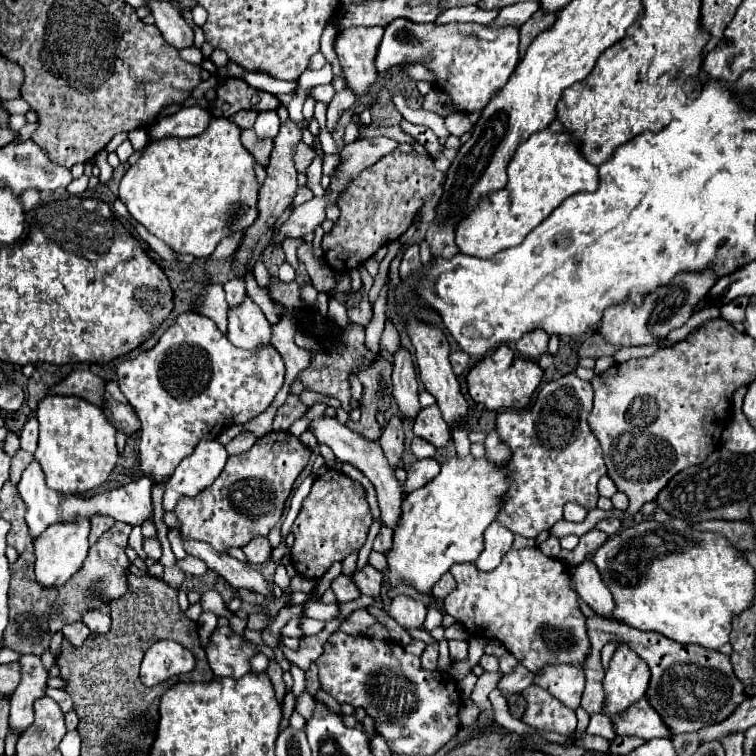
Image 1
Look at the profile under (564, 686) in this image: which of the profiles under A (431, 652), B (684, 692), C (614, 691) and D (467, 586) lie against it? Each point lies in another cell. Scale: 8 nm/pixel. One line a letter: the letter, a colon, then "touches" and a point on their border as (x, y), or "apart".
A: apart
B: touches (584, 684)
C: apart
D: touches (558, 663)

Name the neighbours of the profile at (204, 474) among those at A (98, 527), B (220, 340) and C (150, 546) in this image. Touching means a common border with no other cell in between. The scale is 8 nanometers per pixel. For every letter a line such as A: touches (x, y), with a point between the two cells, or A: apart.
A: apart
B: touches (188, 455)
C: apart

